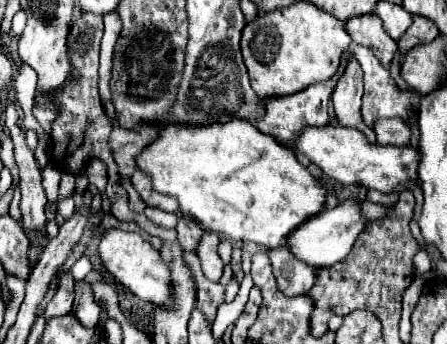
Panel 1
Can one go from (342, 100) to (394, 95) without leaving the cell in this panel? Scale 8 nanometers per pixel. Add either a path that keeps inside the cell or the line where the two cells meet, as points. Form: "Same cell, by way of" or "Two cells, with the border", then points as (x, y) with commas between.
Two cells, with the border (353, 53), (358, 63), (360, 63), (364, 74), (362, 119), (369, 128), (373, 129)

